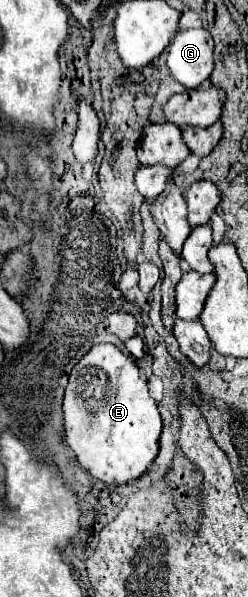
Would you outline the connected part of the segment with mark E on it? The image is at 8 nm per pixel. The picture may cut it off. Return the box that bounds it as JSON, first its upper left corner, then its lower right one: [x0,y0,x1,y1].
[64,344,162,484]

